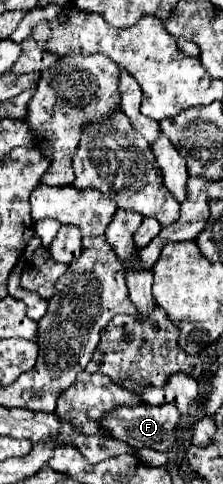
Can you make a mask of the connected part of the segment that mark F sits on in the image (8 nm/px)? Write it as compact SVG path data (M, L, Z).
M139 404L135 408L115 408L115 412L107 412L103 420L99 420L107 432L133 448L151 448L157 452L171 452L175 442L175 430L179 424L179 410L173 404L161 404L161 406L149 406Z

